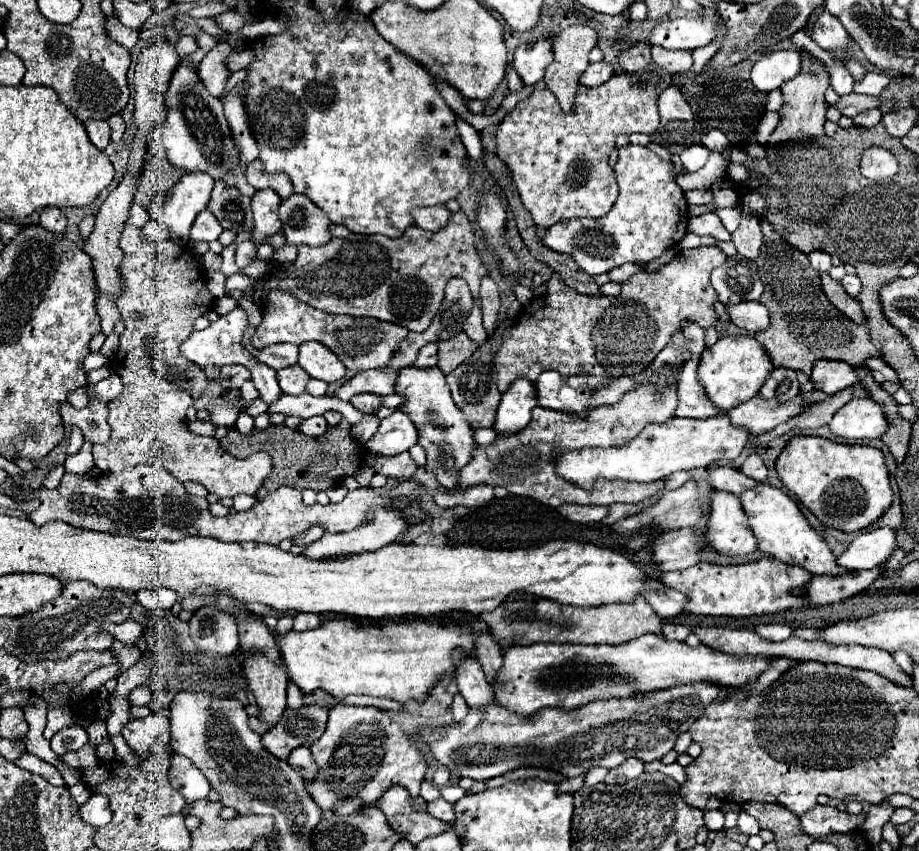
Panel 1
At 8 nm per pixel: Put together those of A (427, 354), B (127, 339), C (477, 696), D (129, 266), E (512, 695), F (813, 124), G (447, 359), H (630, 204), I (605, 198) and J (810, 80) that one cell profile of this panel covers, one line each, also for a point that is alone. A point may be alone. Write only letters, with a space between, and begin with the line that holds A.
A
B D
C
E
F J
G
H
I

